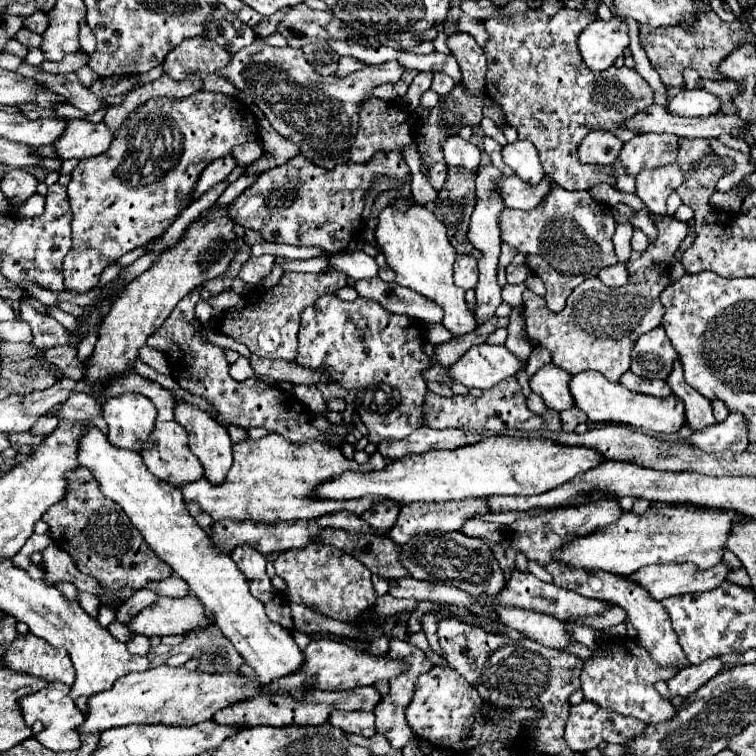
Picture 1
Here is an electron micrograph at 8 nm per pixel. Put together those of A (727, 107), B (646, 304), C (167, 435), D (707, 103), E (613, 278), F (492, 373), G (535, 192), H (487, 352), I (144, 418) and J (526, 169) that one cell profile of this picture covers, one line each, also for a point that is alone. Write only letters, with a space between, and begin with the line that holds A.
A
B
C
D
E
F H
G
I
J

